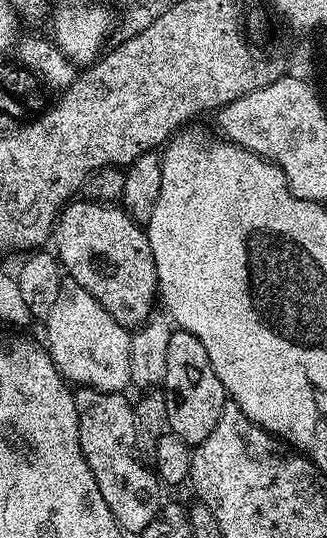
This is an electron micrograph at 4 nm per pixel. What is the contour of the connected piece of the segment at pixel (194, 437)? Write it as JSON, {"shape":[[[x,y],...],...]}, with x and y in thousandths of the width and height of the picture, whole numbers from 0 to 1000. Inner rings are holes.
{"shape":[[[541,610],[523,625],[523,639],[511,639],[511,699],[498,712],[505,742],[511,743],[514,805],[547,810],[581,833],[609,827],[633,810],[645,810],[657,788],[670,788],[670,766],[682,766],[694,734],[670,699],[657,699],[657,684],[645,677],[645,662],[633,662],[633,647],[609,639],[584,617]]]}

